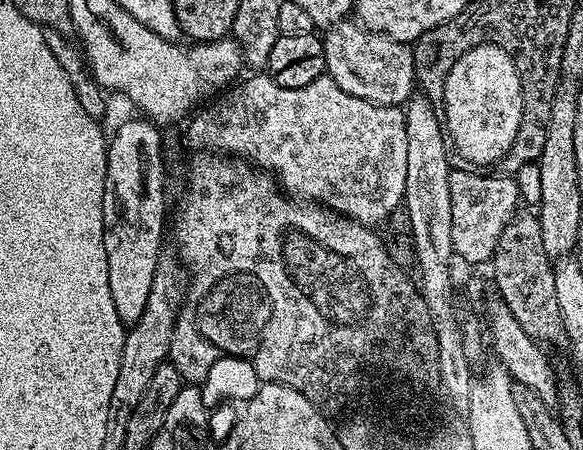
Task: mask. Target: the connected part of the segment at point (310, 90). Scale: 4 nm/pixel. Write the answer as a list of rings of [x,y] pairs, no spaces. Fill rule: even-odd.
[[[268,75],[250,76],[254,77],[239,80],[189,118],[186,137],[198,151],[237,155],[284,182],[285,190],[295,198],[324,205],[361,225],[378,227],[394,208],[403,204],[407,132],[405,112],[399,106],[374,105],[356,99],[356,95],[348,95],[348,91],[336,87],[329,75],[318,77],[303,89],[280,87]]]

